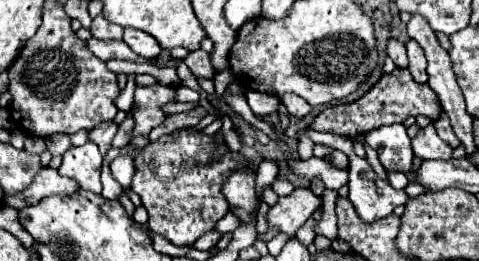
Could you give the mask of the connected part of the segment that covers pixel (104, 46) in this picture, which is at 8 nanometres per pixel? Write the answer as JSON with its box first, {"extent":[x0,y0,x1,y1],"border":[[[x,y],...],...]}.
{"extent":[86,37,152,63],"border":[[[92,37],[86,41],[86,45],[102,61],[108,61],[108,59],[132,61],[132,63],[150,63],[152,61],[152,59],[142,59],[140,55],[134,55],[124,41],[98,41]]]}

